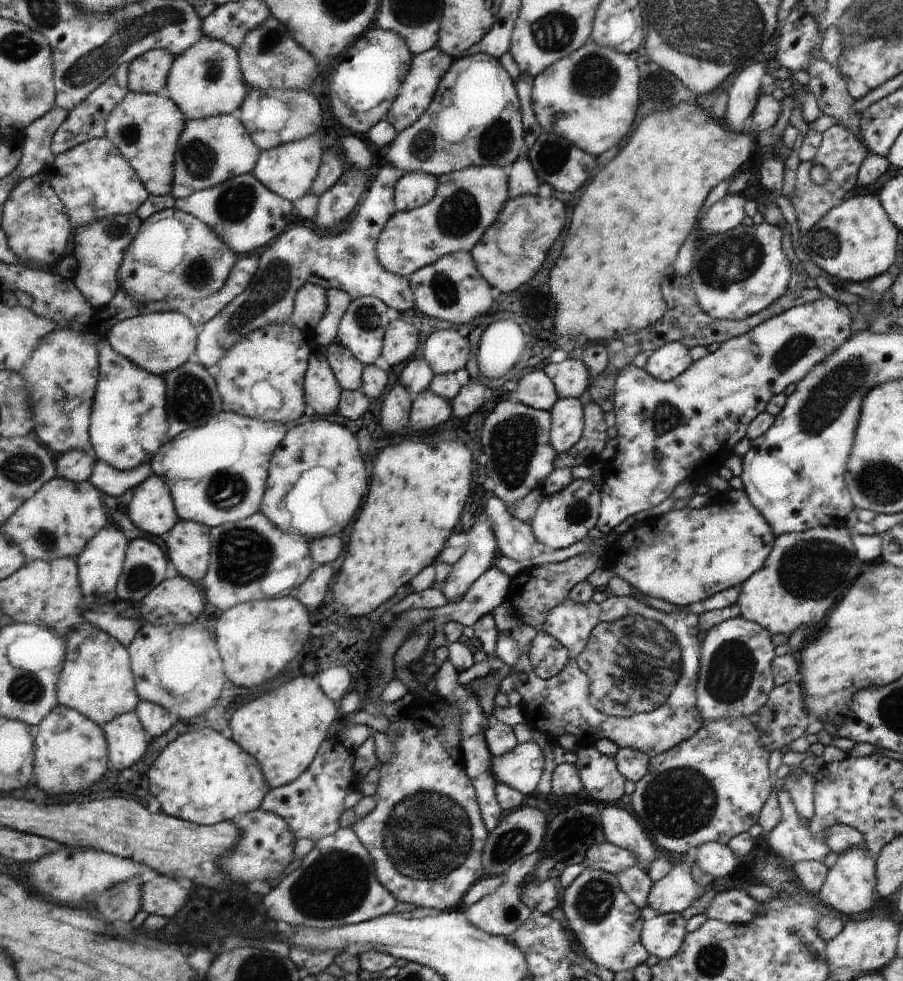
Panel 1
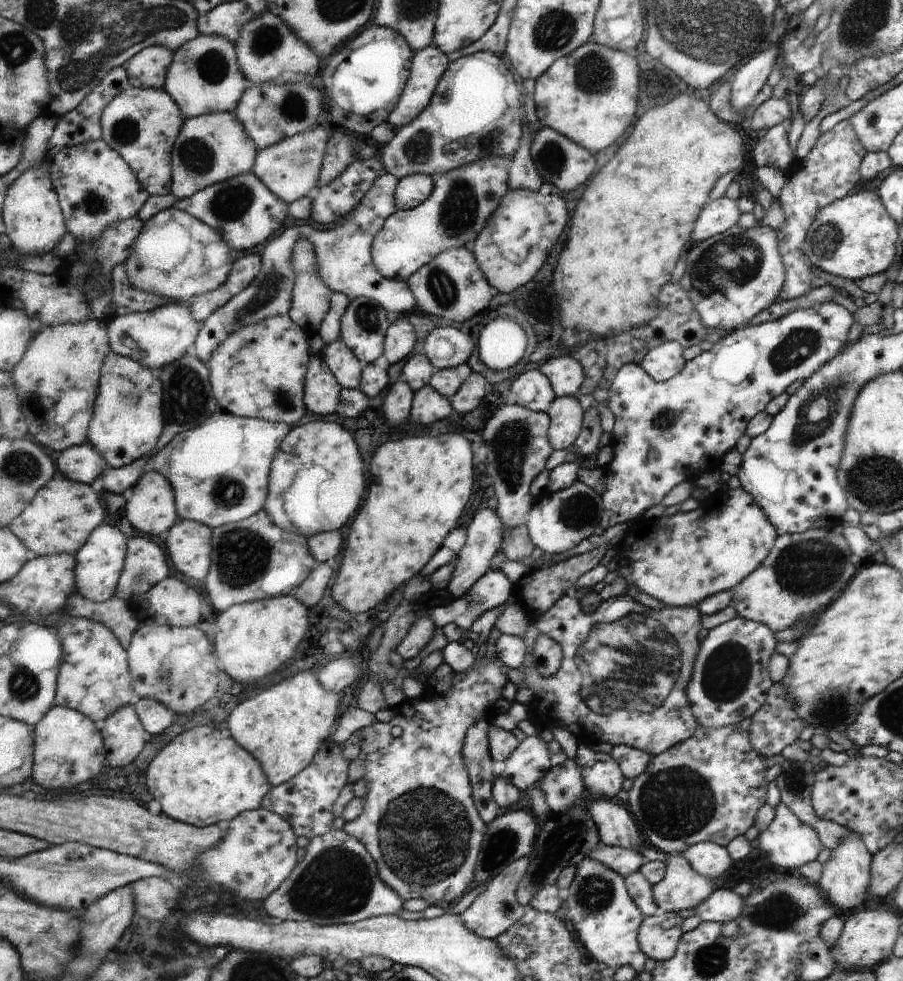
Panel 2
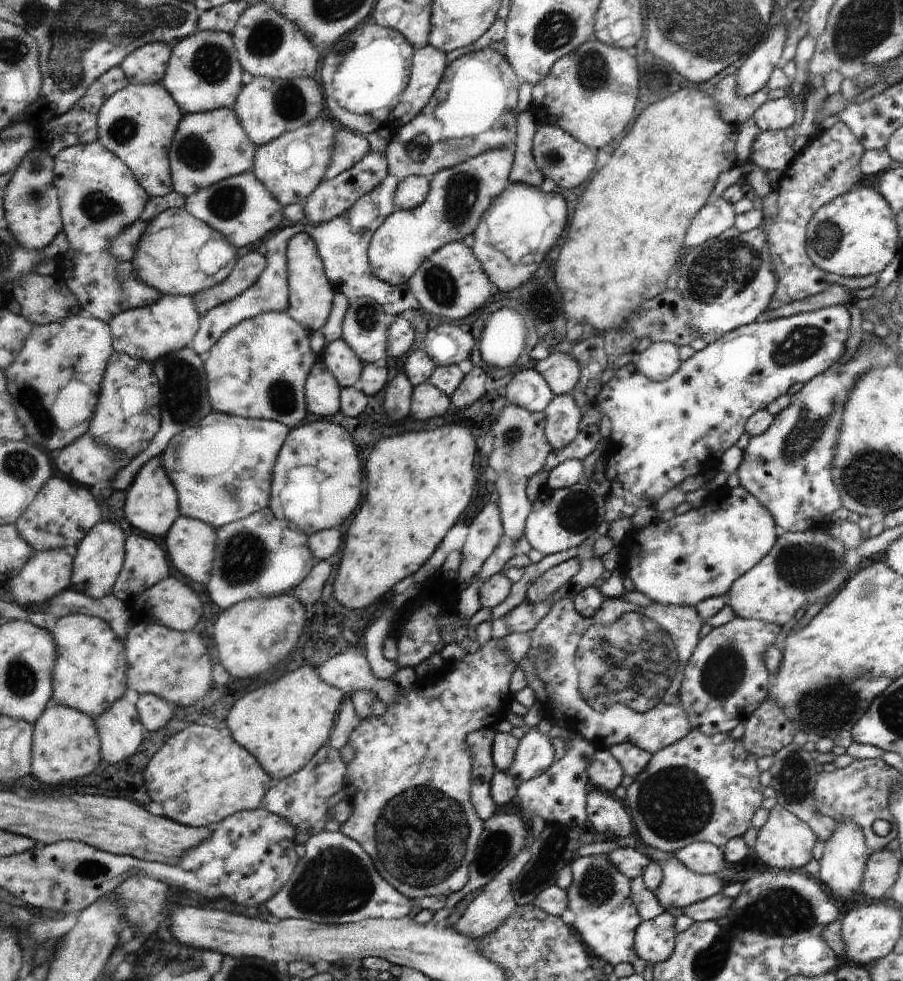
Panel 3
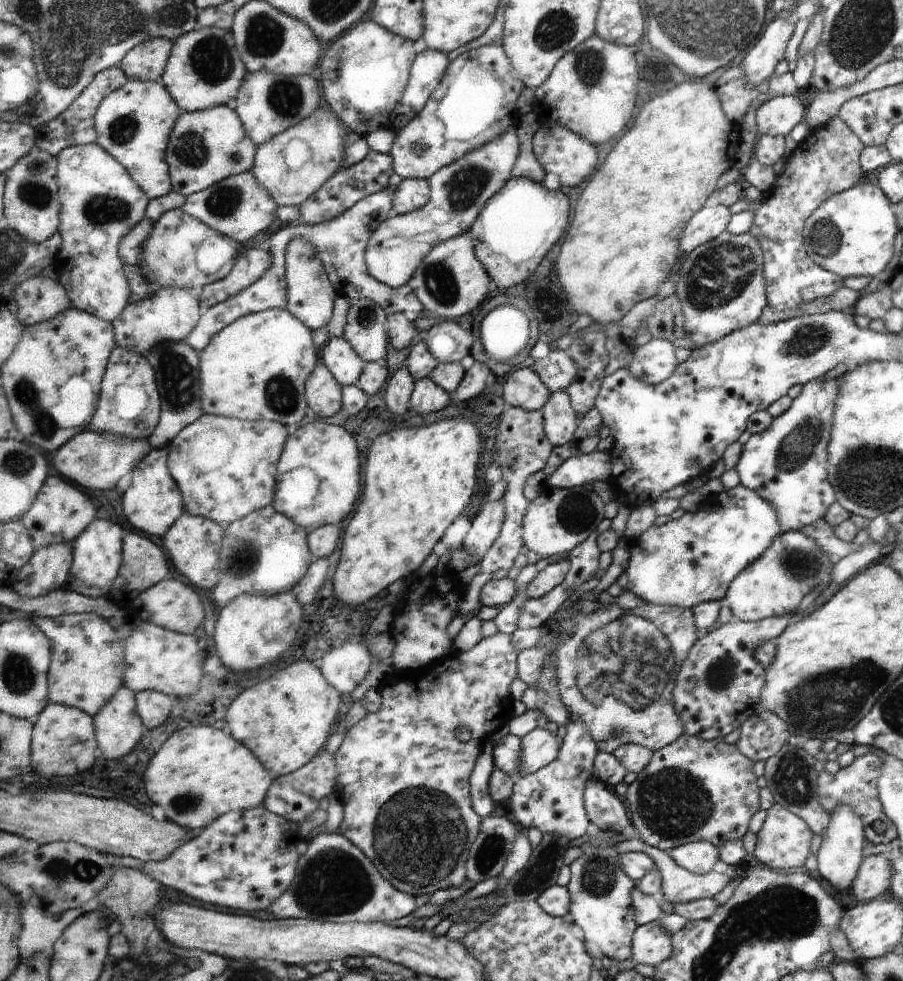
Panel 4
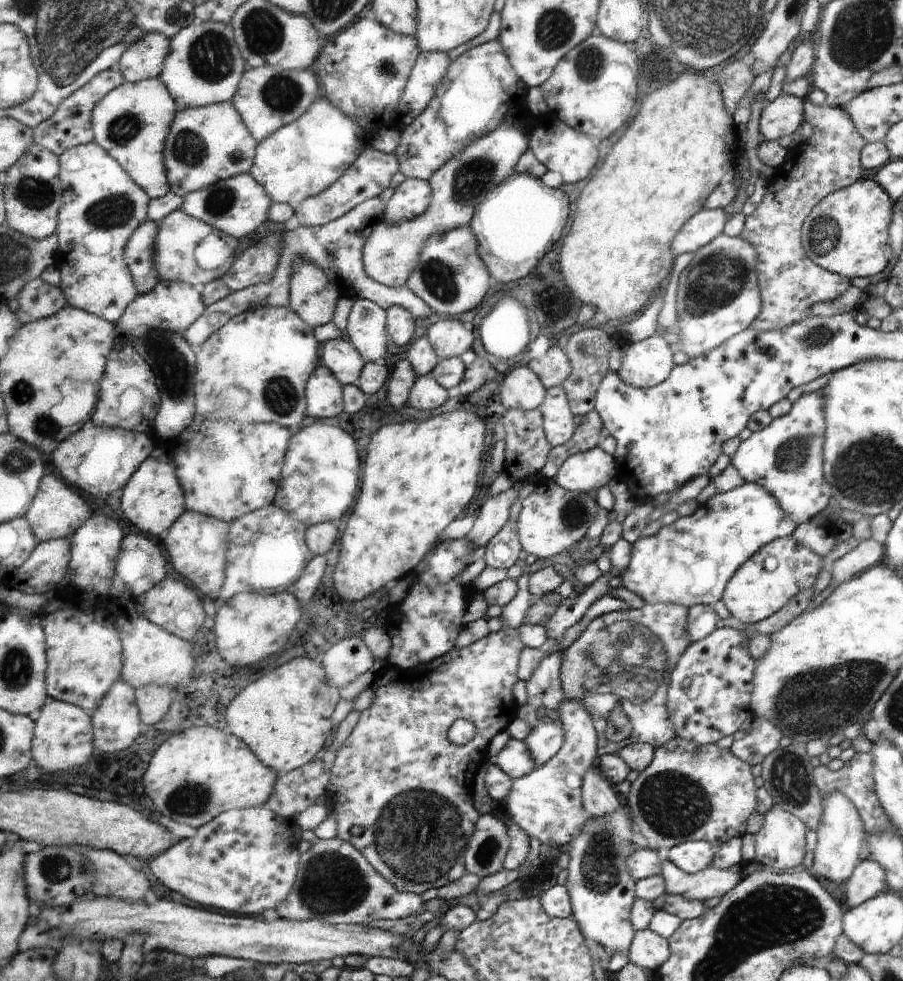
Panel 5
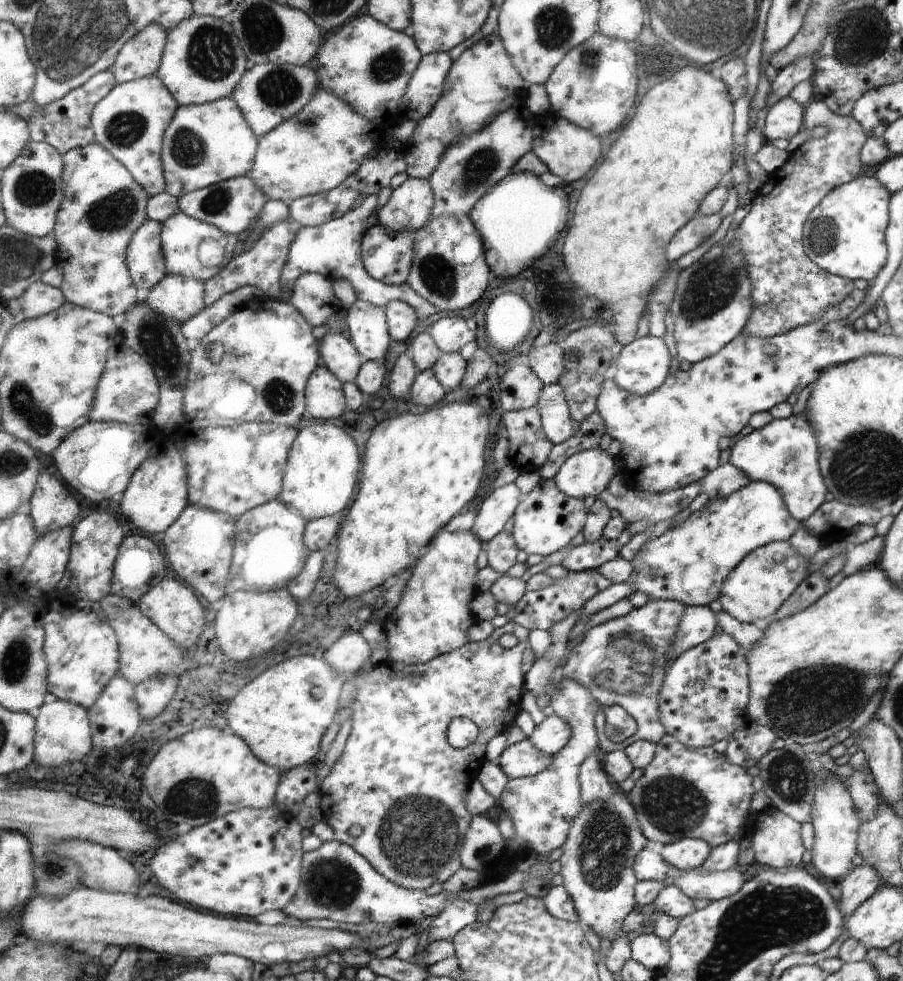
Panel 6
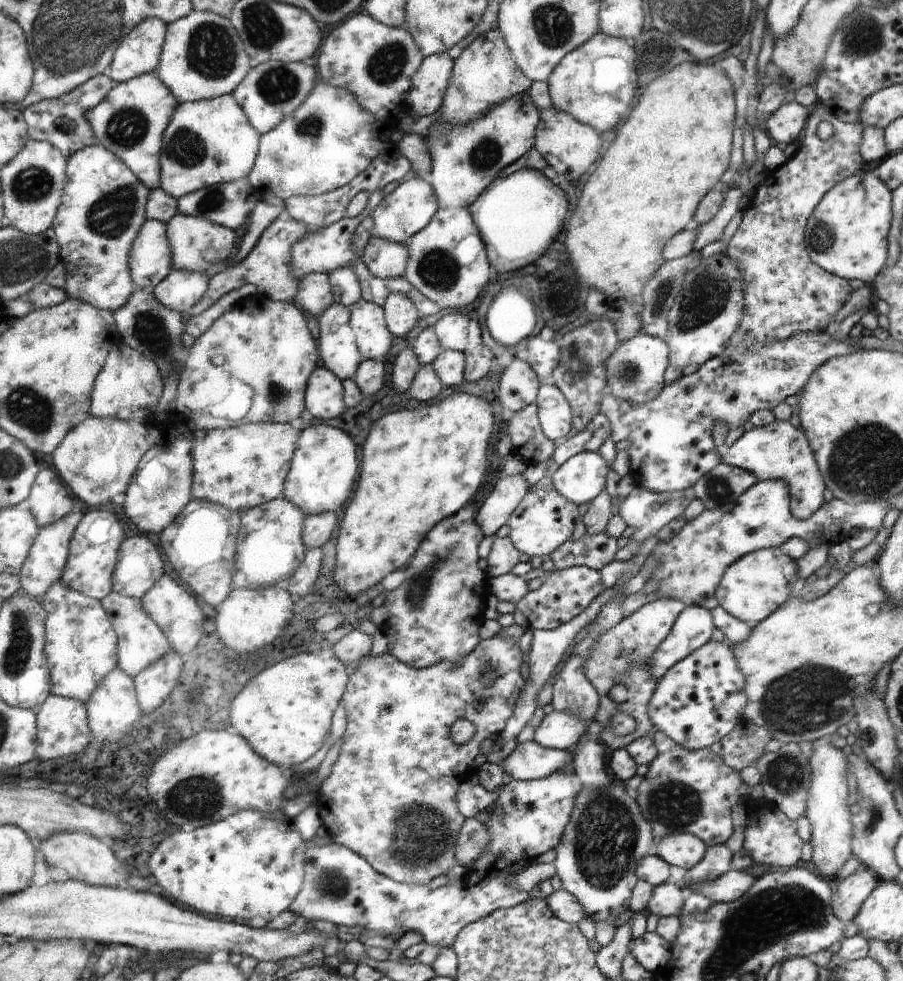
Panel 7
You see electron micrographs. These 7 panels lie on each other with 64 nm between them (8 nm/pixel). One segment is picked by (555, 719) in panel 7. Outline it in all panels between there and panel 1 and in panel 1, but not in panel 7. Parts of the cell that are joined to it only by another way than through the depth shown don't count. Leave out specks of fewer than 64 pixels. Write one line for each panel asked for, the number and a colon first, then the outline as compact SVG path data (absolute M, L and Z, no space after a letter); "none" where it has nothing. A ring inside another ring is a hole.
1: M517 744L513 752L493 758L493 776L499 784L507 784L525 796L535 796L535 790L541 782L545 766L545 754L535 744Z
2: M525 738L517 752L513 752L513 756L505 762L507 768L501 778L515 784L523 794L527 794L553 770L549 750L549 744L543 740Z
3: M531 730L521 740L521 748L517 750L517 760L513 760L513 768L507 770L509 776L517 778L517 784L529 782L547 774L547 770L555 764L555 748L551 738L541 734L539 730Z
4: M535 728L531 734L523 738L523 766L519 776L529 776L539 772L541 768L553 764L559 756L559 742L557 734L551 734L547 728Z
5: M537 724L537 728L533 726L531 736L525 740L529 744L531 750L531 758L535 760L537 768L543 768L547 762L551 762L559 748L563 746L565 740L565 732L563 726L553 724Z
6: M557 714L551 718L545 718L539 726L535 726L535 732L529 736L531 742L541 750L541 754L553 758L559 750L567 746L571 740L571 728L567 722L563 722Z

